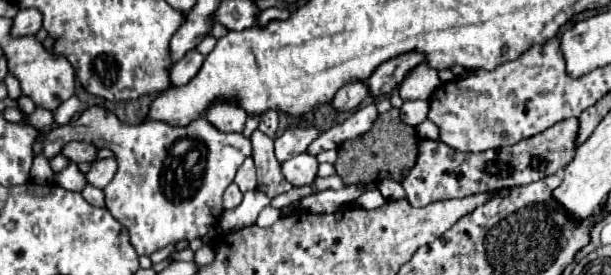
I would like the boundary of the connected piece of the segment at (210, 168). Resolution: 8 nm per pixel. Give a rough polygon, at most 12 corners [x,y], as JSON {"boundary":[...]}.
{"boundary":[[93,106],[39,134],[115,152],[105,188],[137,254],[205,236],[249,138],[203,116]]}

